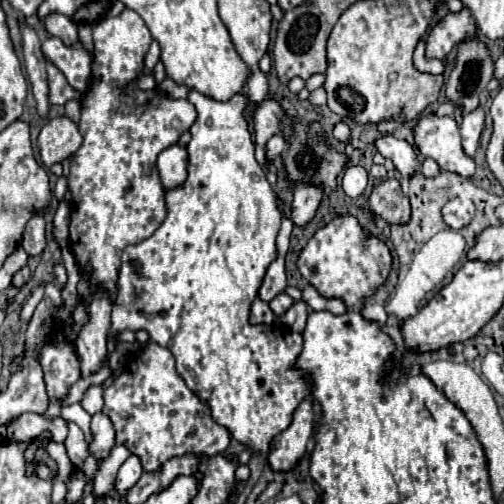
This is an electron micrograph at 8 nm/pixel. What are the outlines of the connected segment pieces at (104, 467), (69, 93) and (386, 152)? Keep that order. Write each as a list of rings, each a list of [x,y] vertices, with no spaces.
[[[115,445],[112,448],[96,473],[94,491],[97,496],[104,496],[114,488],[118,470],[129,455],[129,450],[124,445]]]
[[[47,63],[47,73],[49,73],[49,103],[51,105],[65,105],[69,101],[79,101],[81,103],[81,93],[75,91],[65,81],[65,75],[53,63]]]
[[[383,137],[383,139],[377,139],[375,145],[385,159],[391,159],[395,163],[397,171],[403,177],[413,177],[413,173],[421,171],[421,161],[417,157],[417,151],[407,141],[401,141],[395,137]]]

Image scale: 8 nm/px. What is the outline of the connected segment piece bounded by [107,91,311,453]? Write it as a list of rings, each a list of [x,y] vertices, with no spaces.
[[[189,91],[187,99],[197,107],[197,121],[191,127],[193,139],[187,145],[187,179],[179,187],[165,191],[167,215],[157,231],[149,239],[125,247],[121,255],[123,265],[117,279],[107,349],[109,353],[113,351],[115,333],[123,329],[145,329],[153,341],[173,353],[177,373],[191,391],[213,393],[203,395],[211,417],[227,427],[237,441],[249,445],[253,451],[267,453],[273,437],[289,427],[295,407],[311,393],[309,373],[295,367],[303,349],[303,335],[281,331],[278,340],[272,325],[249,323],[249,307],[257,297],[269,263],[277,257],[275,239],[281,227],[281,213],[277,197],[253,155],[255,145],[243,117],[247,97],[235,95],[223,103]]]

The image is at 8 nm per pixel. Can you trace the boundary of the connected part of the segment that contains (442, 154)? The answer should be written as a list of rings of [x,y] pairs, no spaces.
[[[437,115],[421,117],[417,127],[415,127],[415,145],[417,145],[421,155],[435,159],[439,163],[441,171],[451,171],[451,173],[457,173],[461,177],[475,175],[475,161],[463,153],[459,127],[457,127],[453,117],[437,117]]]

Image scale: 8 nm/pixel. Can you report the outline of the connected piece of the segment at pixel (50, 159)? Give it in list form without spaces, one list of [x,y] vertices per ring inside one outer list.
[[[55,117],[51,119],[39,133],[39,151],[41,161],[45,167],[51,167],[53,163],[65,161],[69,155],[73,155],[81,147],[81,133],[77,129],[77,123],[69,117]]]

